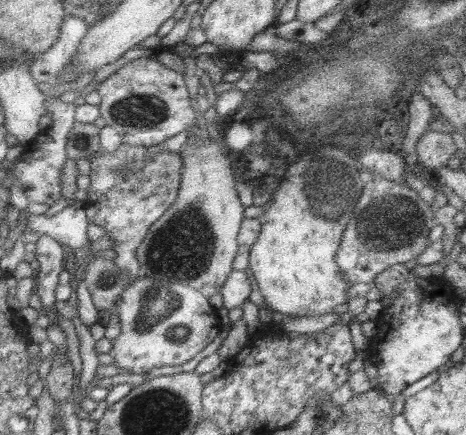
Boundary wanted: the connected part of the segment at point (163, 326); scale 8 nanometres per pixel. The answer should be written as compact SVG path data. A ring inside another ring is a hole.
M144 275L142 277L135 278L127 285L114 302L113 309L121 323L121 335L112 340L113 347L109 353L123 374L147 375L152 368L185 364L211 344L217 334L224 332L225 325L219 318L218 309L197 289L183 283L169 282L164 278L155 281Z

